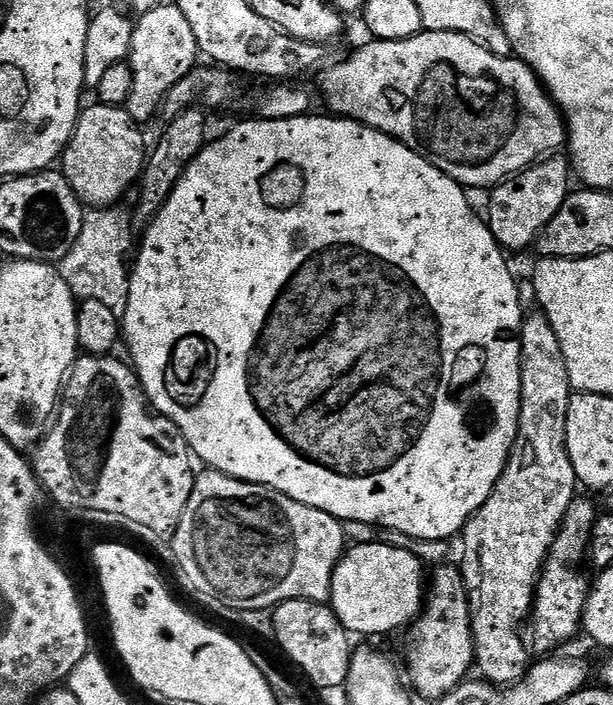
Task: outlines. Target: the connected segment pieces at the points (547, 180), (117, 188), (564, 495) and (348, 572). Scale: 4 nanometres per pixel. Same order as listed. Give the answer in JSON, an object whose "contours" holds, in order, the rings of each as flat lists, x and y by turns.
{"contours":[[[553,154,491,189,486,219,488,229,500,247,509,253,520,252,531,244,533,247,543,236,548,224,562,210,570,194,568,183,571,180,574,180,574,172,569,161,565,157,563,160,560,154]],[[93,103,93,108,85,107,81,111,74,134,64,148,62,171,70,186,76,191,76,196,85,205,93,209,108,209,119,205,128,187,139,181,146,163,146,148,144,152,144,136,141,125,130,118,127,107,114,104]],[[529,315,520,330,520,373,522,394,520,395,520,432,516,435,516,446,504,467,504,473,488,501,468,519,464,525,464,585,468,591,470,614,472,615,472,641,476,647,475,667,479,675,490,684,511,686,527,675,530,667,524,640,520,637,520,623,534,607,536,585,544,571,544,562,560,525,568,518,568,511,577,499,578,481,568,453,568,412,572,408,574,389,570,382,568,363,564,357,562,342,547,316]],[[382,543,352,544,336,564,332,579,330,606,349,633,360,636,384,636,395,628,407,629,426,604,425,565,410,550,394,549]]]}

